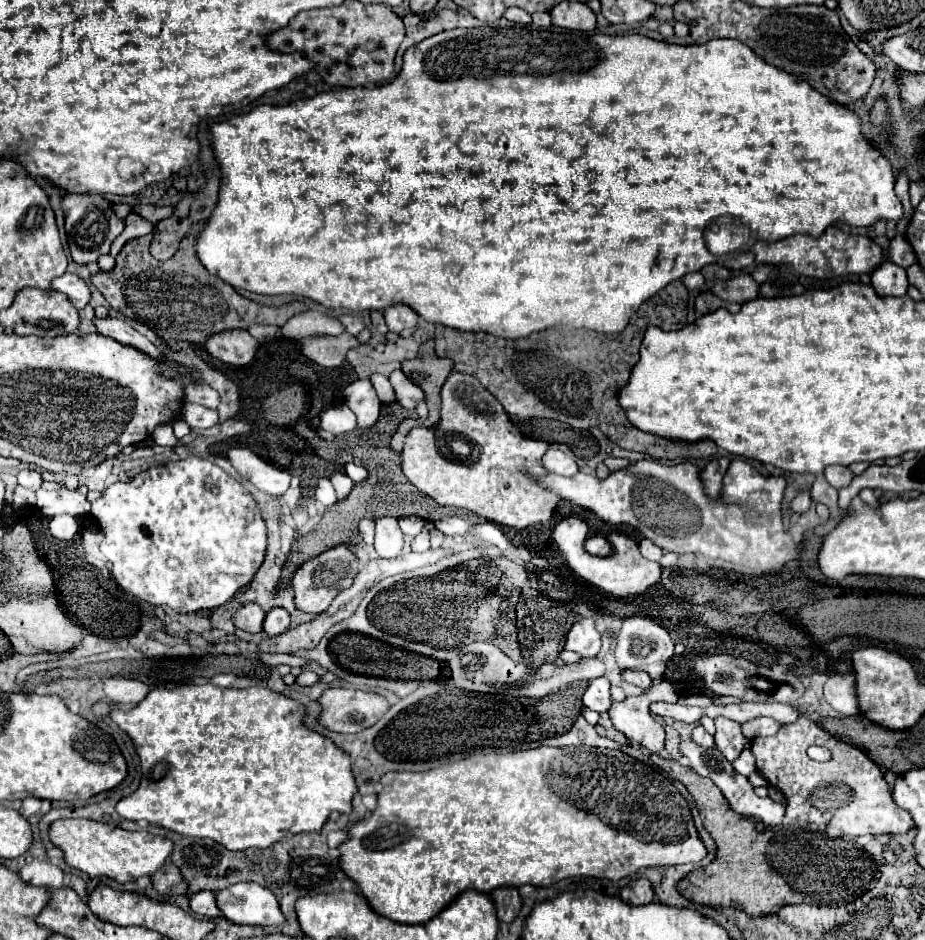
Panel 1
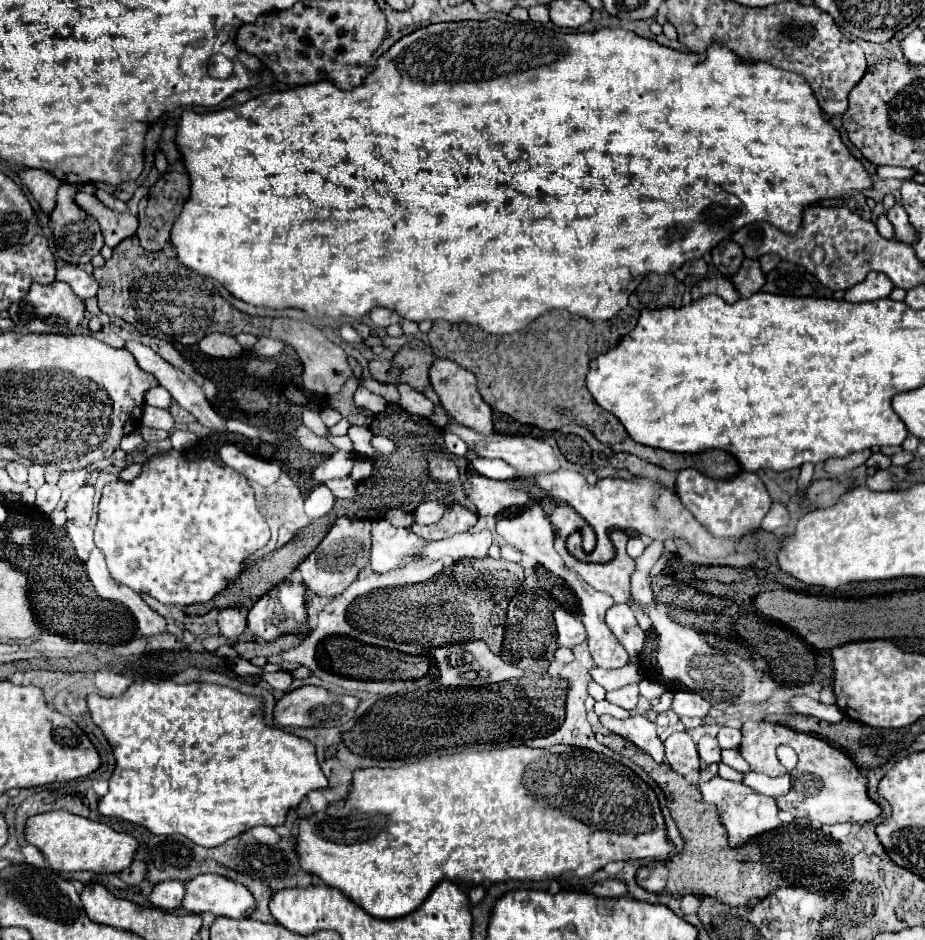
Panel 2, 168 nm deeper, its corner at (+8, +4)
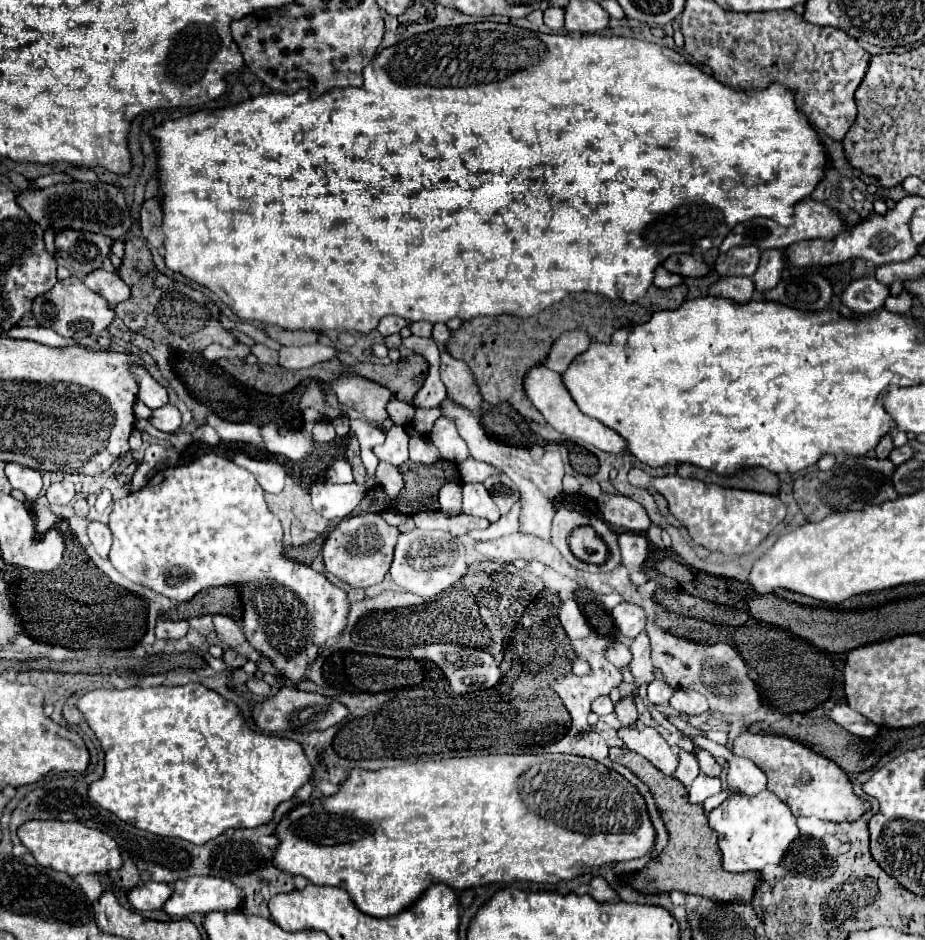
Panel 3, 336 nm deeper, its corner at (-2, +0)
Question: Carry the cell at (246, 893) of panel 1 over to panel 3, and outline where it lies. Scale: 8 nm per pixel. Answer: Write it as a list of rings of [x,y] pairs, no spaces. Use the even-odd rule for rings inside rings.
[[[192,876],[174,884],[174,894],[164,904],[164,912],[172,918],[186,918],[194,912],[236,912],[242,904],[244,892],[232,882],[216,876]]]

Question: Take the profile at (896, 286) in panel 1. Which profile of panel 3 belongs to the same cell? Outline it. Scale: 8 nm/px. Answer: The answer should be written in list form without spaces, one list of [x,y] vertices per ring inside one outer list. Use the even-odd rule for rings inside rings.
[[[858,278],[854,280],[842,294],[842,302],[858,314],[870,314],[874,310],[880,310],[884,306],[884,300],[890,296],[890,288],[886,284],[880,284],[876,278]]]

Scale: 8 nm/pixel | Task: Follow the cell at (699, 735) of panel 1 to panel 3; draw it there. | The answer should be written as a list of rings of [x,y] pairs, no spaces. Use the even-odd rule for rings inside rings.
[[[680,750],[678,752],[680,756],[680,766],[676,768],[674,776],[688,788],[692,784],[692,780],[700,774],[700,768],[698,768],[698,760],[696,760],[696,752],[688,752],[688,750]]]

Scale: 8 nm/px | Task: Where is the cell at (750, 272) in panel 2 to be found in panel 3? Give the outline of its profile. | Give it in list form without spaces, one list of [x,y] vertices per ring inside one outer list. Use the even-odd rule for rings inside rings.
[[[766,250],[766,252],[762,252],[758,270],[752,276],[752,282],[754,282],[756,290],[758,292],[772,290],[780,282],[782,266],[784,266],[784,260],[782,260],[782,252],[780,250]]]

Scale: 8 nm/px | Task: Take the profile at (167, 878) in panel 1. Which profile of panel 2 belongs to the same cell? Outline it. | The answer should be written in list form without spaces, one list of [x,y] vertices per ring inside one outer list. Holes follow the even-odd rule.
[[[134,860],[130,868],[122,872],[122,880],[130,886],[136,886],[144,880],[144,872],[146,872],[146,864],[142,864],[142,860]]]

